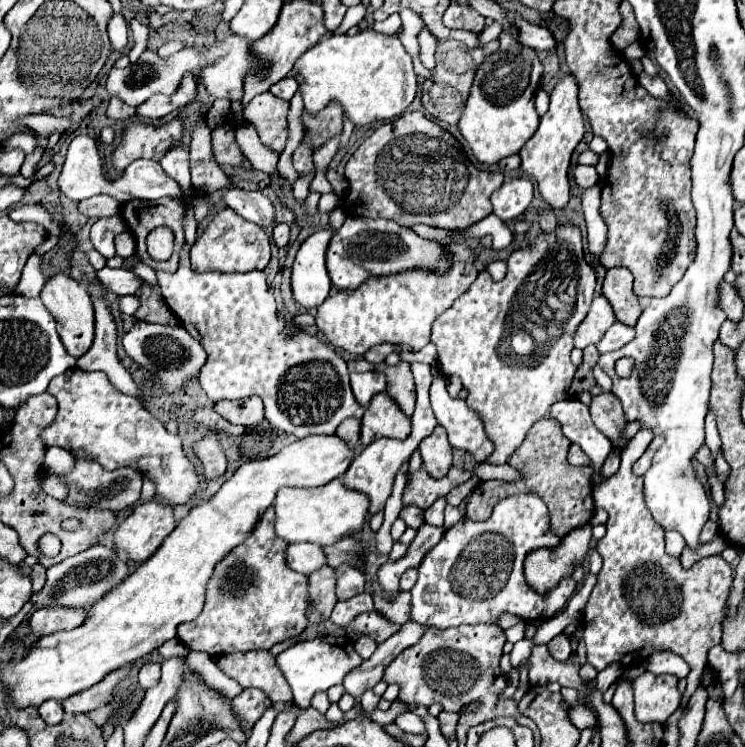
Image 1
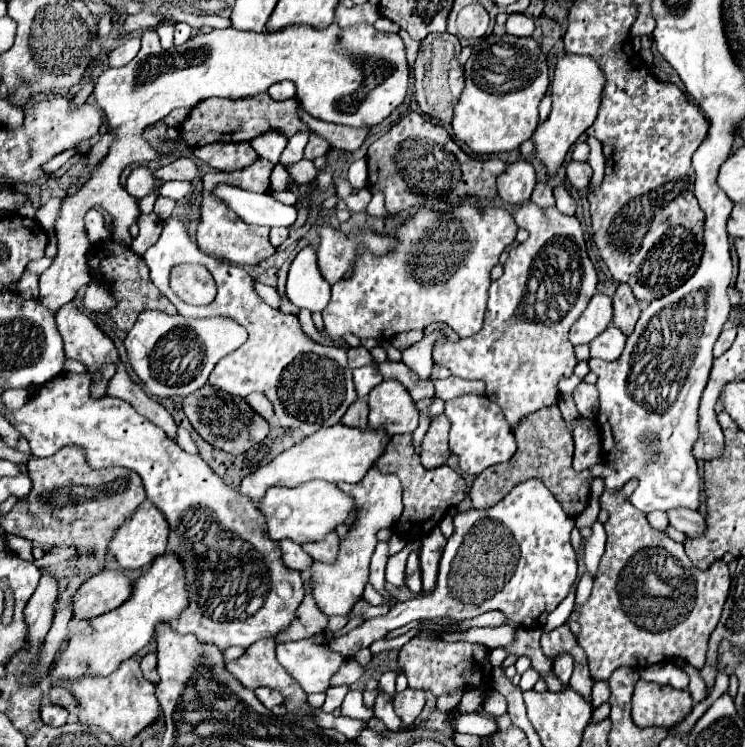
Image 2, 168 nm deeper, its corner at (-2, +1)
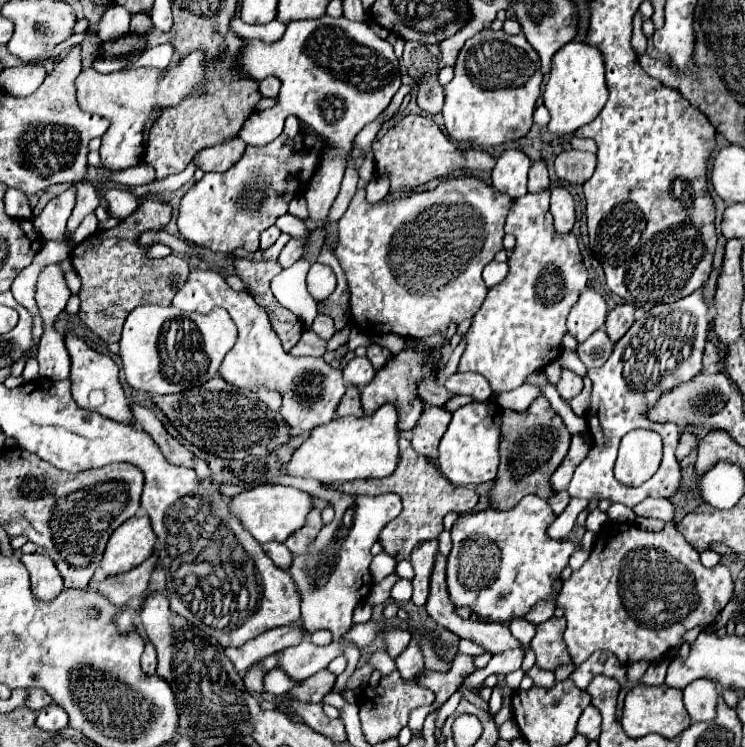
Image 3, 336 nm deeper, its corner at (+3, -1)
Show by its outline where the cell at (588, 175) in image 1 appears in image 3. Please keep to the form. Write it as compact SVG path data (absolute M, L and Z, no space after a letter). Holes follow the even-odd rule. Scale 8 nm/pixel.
M562 150L554 160L554 172L560 180L570 184L584 184L596 168L596 154L594 152L580 152L580 150Z

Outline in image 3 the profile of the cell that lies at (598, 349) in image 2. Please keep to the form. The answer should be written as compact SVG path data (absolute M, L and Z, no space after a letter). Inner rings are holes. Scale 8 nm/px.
M600 328L592 336L588 336L582 344L578 344L576 354L584 362L586 368L596 368L608 360L608 356L612 354L612 348L614 344L610 344L606 330Z

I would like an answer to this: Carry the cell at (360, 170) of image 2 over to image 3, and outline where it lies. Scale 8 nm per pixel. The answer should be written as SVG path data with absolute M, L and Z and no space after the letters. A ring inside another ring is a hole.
M379 115L373 122L366 125L354 139L355 146L362 148L364 156L366 156L366 154L371 151L372 142L375 139L383 123L383 116Z

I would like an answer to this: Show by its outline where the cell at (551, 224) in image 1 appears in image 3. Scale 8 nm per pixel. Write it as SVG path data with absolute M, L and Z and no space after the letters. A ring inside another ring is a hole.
M536 160L530 168L530 176L528 176L528 190L530 192L538 192L542 188L548 188L550 180L548 180L548 168L544 160Z

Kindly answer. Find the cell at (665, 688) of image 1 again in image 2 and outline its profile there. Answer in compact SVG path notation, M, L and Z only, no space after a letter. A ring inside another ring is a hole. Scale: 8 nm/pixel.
M639 680L633 694L633 722L639 728L661 726L671 728L693 708L689 690L661 686L657 682Z

